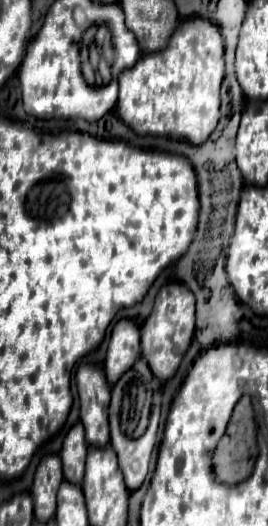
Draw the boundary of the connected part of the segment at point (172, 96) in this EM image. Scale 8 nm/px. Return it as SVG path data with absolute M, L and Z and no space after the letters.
M205 18L183 20L169 38L167 48L143 54L133 68L127 68L119 74L117 112L121 120L127 126L131 126L139 136L155 134L155 136L169 136L175 140L189 140L193 144L205 142L205 138L209 138L209 134L217 126L217 110L221 104L219 88L223 76L225 76L225 62L223 62L223 38L219 28Z

